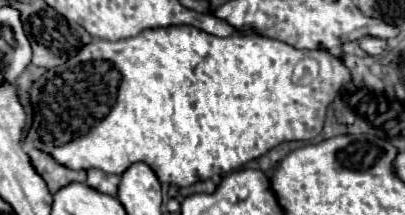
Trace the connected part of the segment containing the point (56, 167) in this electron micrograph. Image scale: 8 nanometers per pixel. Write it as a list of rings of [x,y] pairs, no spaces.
[[[30,144],[24,146],[24,152],[28,154],[34,170],[44,178],[44,182],[52,194],[56,194],[60,188],[64,188],[72,182],[86,182],[86,172],[70,172],[70,168],[62,168],[52,156],[38,152],[38,148],[30,148]]]

